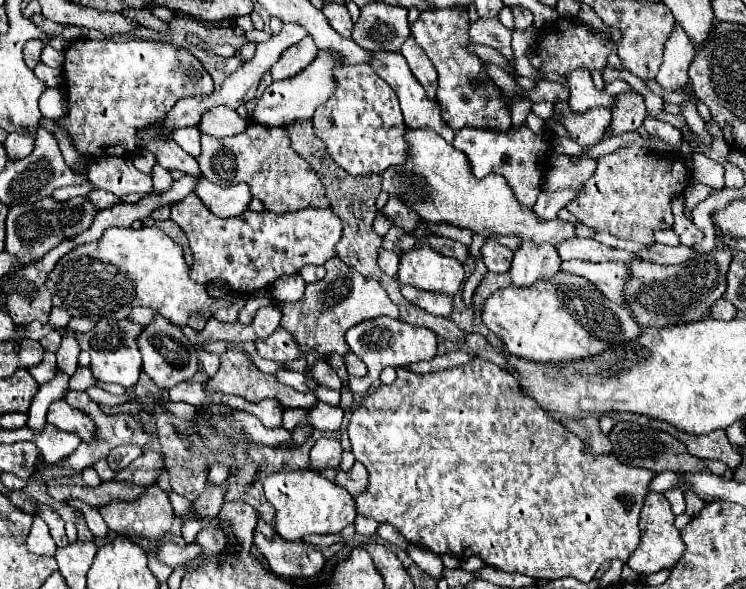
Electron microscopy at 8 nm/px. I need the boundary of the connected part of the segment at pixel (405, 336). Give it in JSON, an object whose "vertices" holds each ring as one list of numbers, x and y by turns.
{"vertices":[[392,317,368,319,368,321,352,327,346,333,346,343,366,363,368,375,364,377,364,381,368,383,368,387,378,379,380,371,388,365,390,367,398,367,398,365,404,367,410,363,418,363,418,361,436,357,436,335,430,329,410,327,408,323,404,323,400,319,392,319]]}

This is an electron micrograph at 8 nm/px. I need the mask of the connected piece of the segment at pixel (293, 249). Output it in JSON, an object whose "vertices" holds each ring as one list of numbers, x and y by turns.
{"vertices":[[190,193,184,201,172,205,170,219,182,227,194,253,194,265,190,273,192,279,198,283,210,283,214,279,220,279,228,283,230,291,244,295,252,295,258,289,268,289,278,277,296,275,304,265,324,265,328,259,334,257,334,245,342,237,342,219,332,209,302,209,286,215,274,215,268,211,244,211,242,217,218,219,216,215,210,215,206,207,202,207,202,201,194,193]]}

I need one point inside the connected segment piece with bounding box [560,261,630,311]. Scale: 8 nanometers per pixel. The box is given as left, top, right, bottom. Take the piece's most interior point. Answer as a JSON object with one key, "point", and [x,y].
{"point":[611,278]}

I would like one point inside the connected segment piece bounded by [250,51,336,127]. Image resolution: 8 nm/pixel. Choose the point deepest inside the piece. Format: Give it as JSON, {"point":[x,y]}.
{"point":[283,102]}

